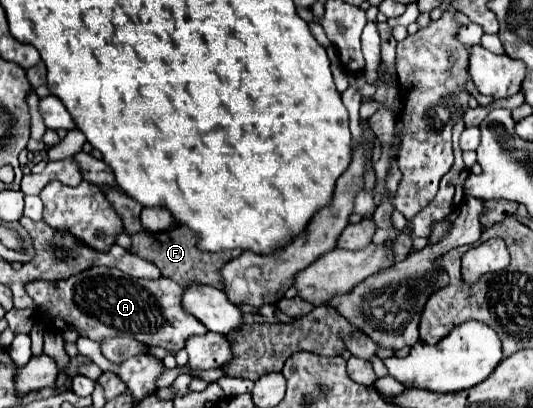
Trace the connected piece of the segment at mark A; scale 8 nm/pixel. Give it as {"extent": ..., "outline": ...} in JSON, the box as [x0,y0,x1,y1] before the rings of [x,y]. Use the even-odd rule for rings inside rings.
{"extent":[25,267,209,351],"outline":[[[91,267],[69,279],[29,283],[25,285],[25,291],[39,309],[53,317],[57,329],[75,329],[79,337],[89,337],[97,343],[105,337],[131,337],[149,347],[179,351],[189,337],[205,335],[209,331],[199,319],[183,309],[183,289],[165,277],[159,281],[139,281],[117,269]]]}

